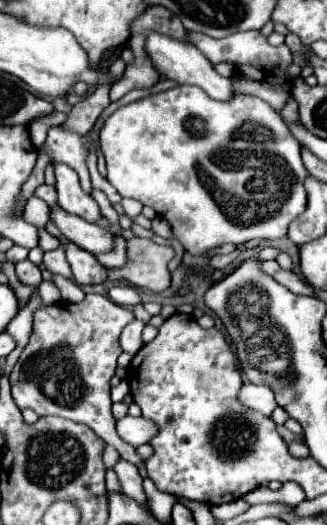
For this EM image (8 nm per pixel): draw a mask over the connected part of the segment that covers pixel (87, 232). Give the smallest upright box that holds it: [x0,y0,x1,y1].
[52,207,114,255]

